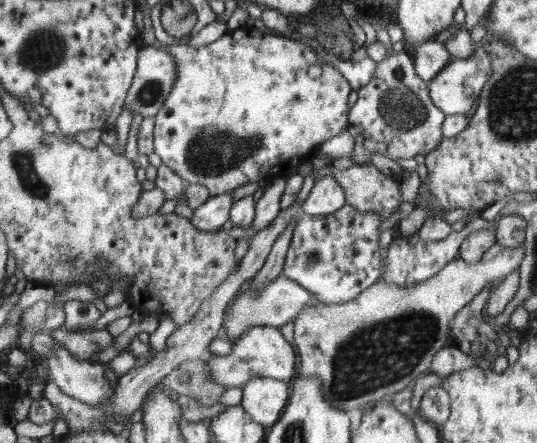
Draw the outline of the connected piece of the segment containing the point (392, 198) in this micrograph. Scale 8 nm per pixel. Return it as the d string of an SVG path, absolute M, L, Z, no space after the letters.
M372 164L348 169L333 166L331 176L345 188L349 205L360 212L377 212L385 219L400 206L397 181L381 175Z

